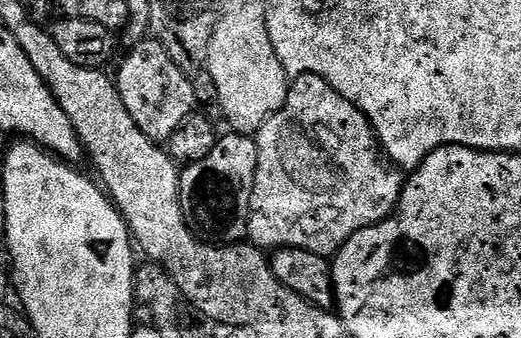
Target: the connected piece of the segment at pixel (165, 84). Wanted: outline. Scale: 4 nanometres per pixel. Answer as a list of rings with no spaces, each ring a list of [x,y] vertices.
[[[142,39],[132,48],[115,72],[123,107],[127,107],[127,115],[135,119],[135,127],[139,127],[143,135],[158,143],[168,142],[169,137],[179,131],[181,124],[193,116],[199,105],[190,74],[175,67],[175,63],[171,63],[171,55],[167,55],[155,39]]]

